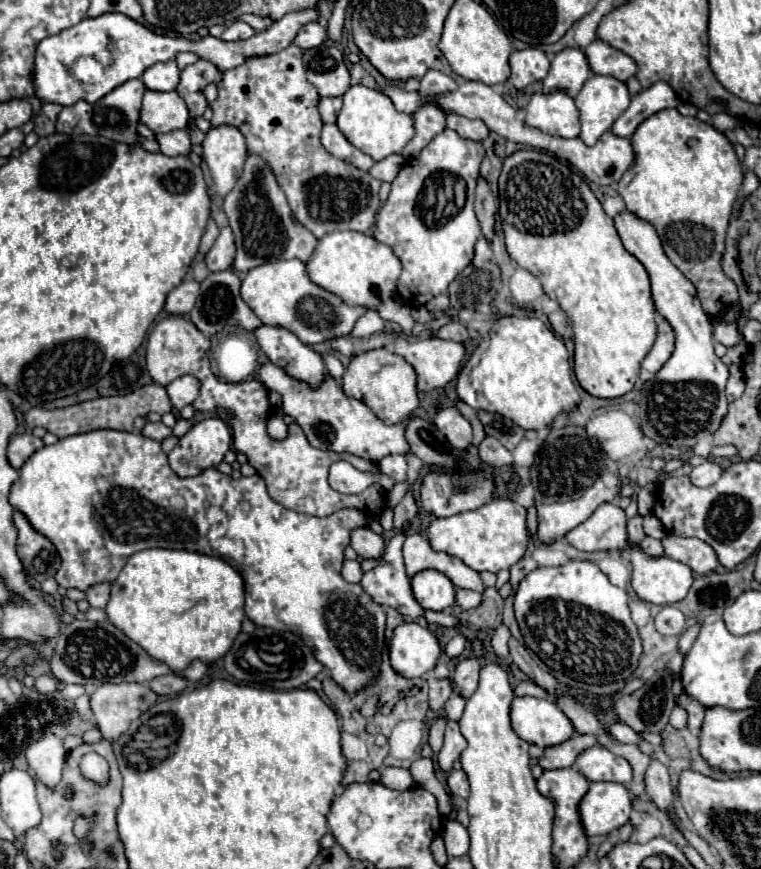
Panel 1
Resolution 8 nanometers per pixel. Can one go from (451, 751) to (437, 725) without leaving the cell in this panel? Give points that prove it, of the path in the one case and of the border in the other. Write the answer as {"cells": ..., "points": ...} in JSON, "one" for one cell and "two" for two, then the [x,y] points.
{"cells":"two","points":[[435,757],[440,753],[440,750],[443,746],[444,732],[447,719]]}

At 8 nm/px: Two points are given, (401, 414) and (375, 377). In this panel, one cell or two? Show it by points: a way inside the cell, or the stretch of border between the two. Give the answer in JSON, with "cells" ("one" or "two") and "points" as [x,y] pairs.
{"cells":"one","points":[[387,395]]}

